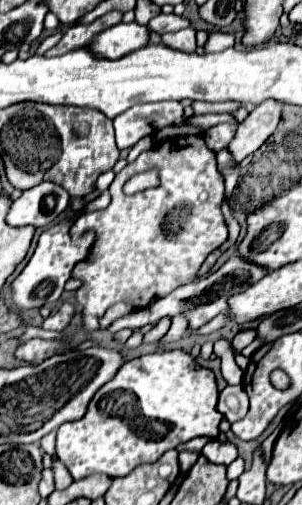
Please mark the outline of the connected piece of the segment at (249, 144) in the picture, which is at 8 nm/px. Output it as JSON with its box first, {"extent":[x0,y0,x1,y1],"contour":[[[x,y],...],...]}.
{"extent":[228,100,282,166],"contour":[[[266,100],[258,104],[242,124],[238,124],[236,134],[228,144],[228,152],[236,166],[246,156],[254,154],[266,142],[266,138],[276,130],[280,122],[280,112],[282,112],[282,104],[274,100]]]}

